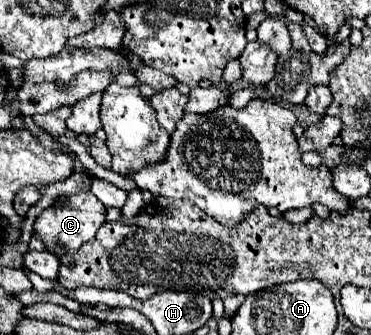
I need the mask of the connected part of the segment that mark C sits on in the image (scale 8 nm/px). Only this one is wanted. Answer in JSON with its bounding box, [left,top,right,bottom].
[35,193,105,253]

